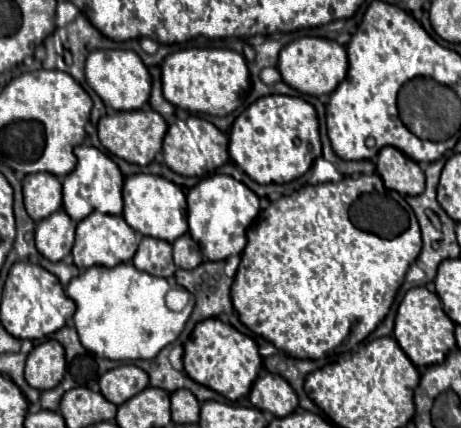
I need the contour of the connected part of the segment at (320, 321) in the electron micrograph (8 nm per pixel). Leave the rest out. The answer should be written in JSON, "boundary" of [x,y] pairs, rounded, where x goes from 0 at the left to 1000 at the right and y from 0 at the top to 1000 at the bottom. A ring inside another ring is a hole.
{"boundary":[[[781,407],[777,416],[746,411],[738,425],[703,425],[703,430],[685,430],[685,435],[659,435],[659,439],[642,444],[633,458],[612,458],[560,500],[560,514],[538,533],[534,551],[538,551],[538,565],[525,589],[525,607],[521,607],[521,621],[508,645],[508,664],[503,664],[508,724],[516,729],[525,757],[534,757],[551,780],[590,799],[603,818],[612,818],[638,836],[672,836],[672,841],[755,822],[777,799],[785,799],[842,734],[842,724],[855,706],[855,692],[876,659],[885,621],[902,607],[907,589],[915,584],[911,533],[907,533],[894,486],[885,481],[885,472],[876,467],[872,453],[863,453],[855,444],[837,444],[829,430],[829,416],[820,407]]]}

